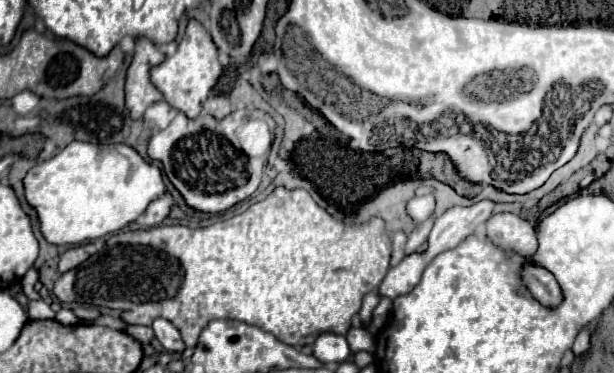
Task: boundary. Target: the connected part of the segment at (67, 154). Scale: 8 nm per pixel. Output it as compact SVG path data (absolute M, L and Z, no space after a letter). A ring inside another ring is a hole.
M72 141L52 159L34 165L24 177L24 195L38 213L40 231L54 245L82 245L134 223L150 201L164 193L158 167L146 163L132 147Z

